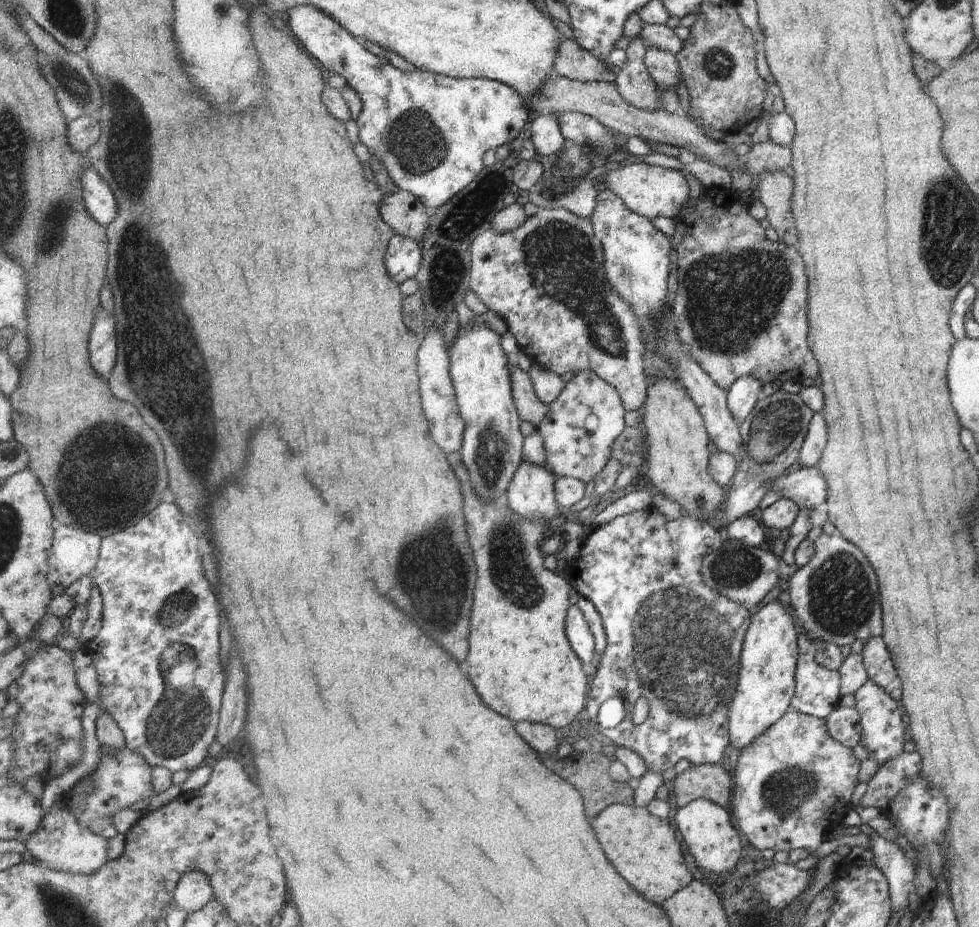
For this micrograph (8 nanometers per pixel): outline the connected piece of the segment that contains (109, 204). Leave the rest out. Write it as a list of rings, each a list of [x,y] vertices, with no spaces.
[[[87,167],[80,176],[88,212],[108,227],[118,217],[118,200],[112,186],[94,169]]]

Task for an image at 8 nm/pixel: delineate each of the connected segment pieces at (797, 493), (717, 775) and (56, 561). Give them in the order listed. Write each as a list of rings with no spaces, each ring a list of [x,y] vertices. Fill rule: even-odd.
[[[801,467],[772,480],[770,490],[794,502],[799,509],[821,509],[827,496],[827,483],[815,467]]]
[[[719,763],[692,765],[681,774],[676,775],[673,792],[673,800],[676,800],[678,809],[697,799],[707,799],[709,802],[727,808],[727,802],[731,796],[731,778],[727,776],[727,772],[721,768]]]
[[[56,524],[48,576],[55,596],[64,595],[71,584],[94,572],[100,559],[102,539],[73,526]]]

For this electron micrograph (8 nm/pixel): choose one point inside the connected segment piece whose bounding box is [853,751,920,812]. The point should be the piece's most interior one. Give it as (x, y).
(890, 778)

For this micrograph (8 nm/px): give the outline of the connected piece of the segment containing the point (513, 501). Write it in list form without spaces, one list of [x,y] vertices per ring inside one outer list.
[[[523,461],[512,481],[509,483],[505,498],[507,504],[517,514],[537,522],[548,522],[559,516],[559,504],[556,499],[556,479],[557,476],[547,465],[540,466],[531,462]]]

